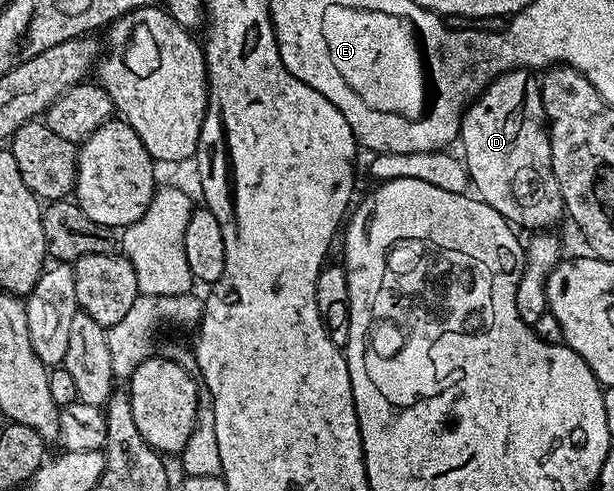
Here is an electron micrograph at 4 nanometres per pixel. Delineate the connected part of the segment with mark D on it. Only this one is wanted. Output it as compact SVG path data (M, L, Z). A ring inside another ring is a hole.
M524 68L508 70L484 89L484 93L464 111L458 146L464 149L462 161L471 189L478 197L513 227L527 232L544 232L560 217L563 219L566 211L558 180L552 171L549 123L544 117L540 83L535 77L528 78L528 74Z

